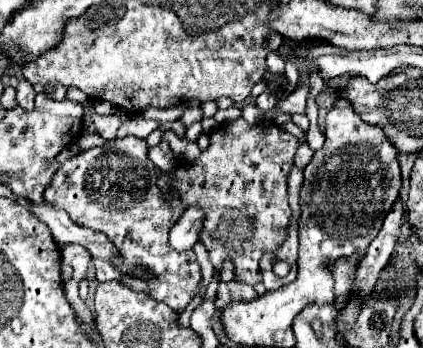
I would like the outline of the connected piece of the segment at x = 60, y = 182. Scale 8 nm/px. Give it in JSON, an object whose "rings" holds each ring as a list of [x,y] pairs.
{"rings":[[[136,136],[116,138],[102,148],[90,148],[90,150],[78,154],[76,158],[70,158],[68,162],[64,162],[58,168],[58,172],[52,176],[52,182],[46,186],[44,202],[54,208],[66,210],[76,224],[92,228],[96,232],[104,232],[114,242],[114,246],[120,250],[120,254],[124,256],[124,266],[120,268],[122,272],[130,274],[130,270],[128,270],[130,264],[148,266],[152,270],[152,274],[156,276],[156,280],[150,282],[150,296],[158,302],[168,304],[176,312],[180,312],[198,294],[198,282],[200,282],[202,274],[200,274],[200,266],[196,262],[194,252],[174,252],[168,246],[168,230],[178,220],[178,216],[182,216],[184,206],[178,200],[172,200],[170,204],[164,202],[164,198],[156,186],[158,174],[160,174],[160,170],[148,158],[148,148],[142,138],[136,138]]]}

